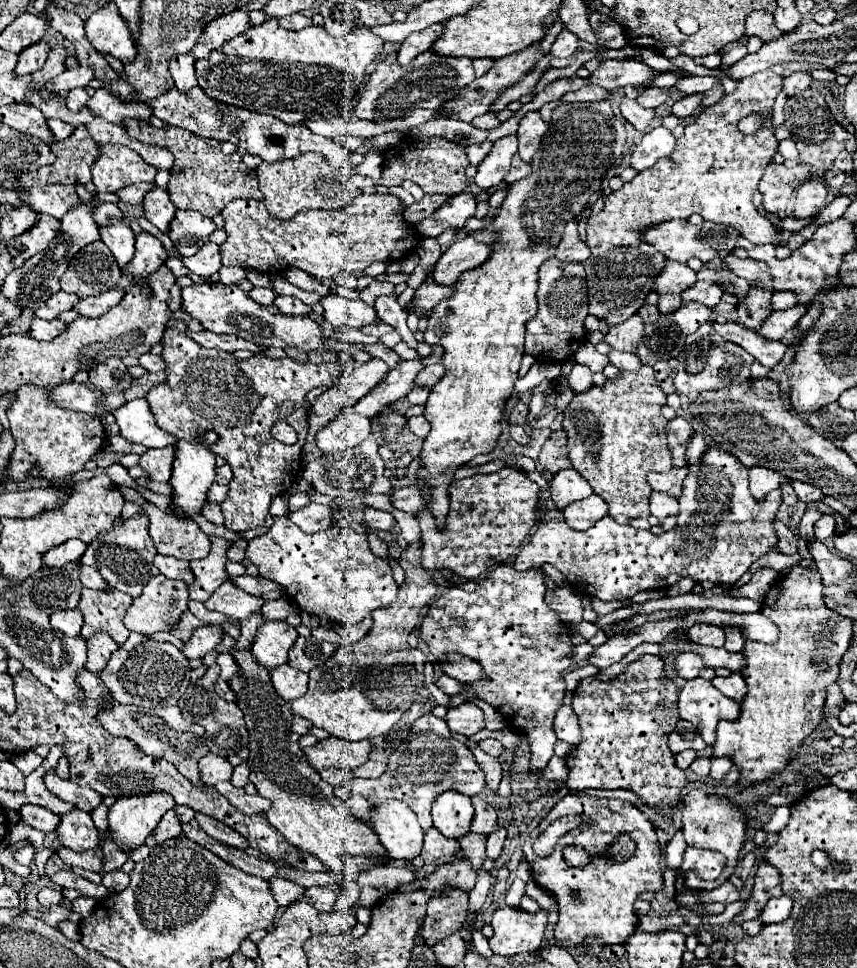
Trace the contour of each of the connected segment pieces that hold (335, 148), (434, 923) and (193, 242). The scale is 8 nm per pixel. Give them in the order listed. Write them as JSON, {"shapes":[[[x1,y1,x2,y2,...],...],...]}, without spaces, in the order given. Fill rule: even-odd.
{"shapes":[[[194,86,188,92,180,92,178,88,172,88,172,90,164,92,162,96,154,98,154,116,158,116,160,120,164,120,172,126,186,128,198,136,230,140,232,144,244,148,248,154,256,154,268,162,294,158,294,156,300,156,302,152,320,152,338,170,344,164,348,164,348,158,350,158,350,152,346,148,334,144,332,140,328,140,324,136,314,134,304,124,290,126,274,116,268,116,268,114,258,114,258,112,250,112,250,110,244,110,238,106,222,104,222,102,210,98,200,86]],[[448,886,428,900,428,910,420,934,428,946,458,932,468,912,468,892]],[[176,210,176,216,170,224,170,240,182,256,196,254,206,242,208,236,216,230,216,224,194,210]]]}

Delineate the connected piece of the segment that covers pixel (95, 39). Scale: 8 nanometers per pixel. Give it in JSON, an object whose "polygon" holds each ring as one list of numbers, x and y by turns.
{"polygon":[[114,2,104,4,86,20,86,36,98,52,112,54,120,62,126,62,136,54,134,36]]}

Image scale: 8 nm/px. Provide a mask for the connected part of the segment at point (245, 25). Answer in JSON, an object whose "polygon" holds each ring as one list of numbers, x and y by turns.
{"polygon":[[236,10,222,18,216,18,214,22,210,22,210,26,206,26,206,30,202,32,202,38,194,46,194,52,192,52,194,58,206,60,212,50,222,48,232,38,244,34,248,28,252,28,252,26,250,26,248,12,244,12,244,10]]}

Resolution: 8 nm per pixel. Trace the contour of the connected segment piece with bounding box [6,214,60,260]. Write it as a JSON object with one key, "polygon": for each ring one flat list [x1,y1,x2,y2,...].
{"polygon":[[38,214,38,220,30,230,6,240,6,248,12,256,22,256,24,260,28,260,30,256,48,248,48,244,58,234,60,234,60,222,56,218,48,218,46,214]]}

